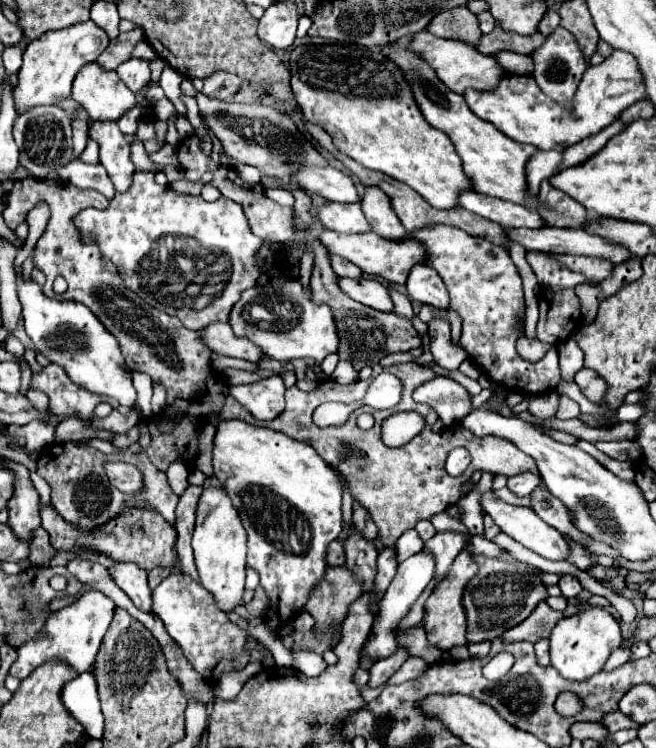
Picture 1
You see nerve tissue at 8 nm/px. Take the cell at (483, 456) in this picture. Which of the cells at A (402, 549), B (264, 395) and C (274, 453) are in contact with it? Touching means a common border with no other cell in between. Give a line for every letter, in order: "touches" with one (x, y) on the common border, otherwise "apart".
A: touches (400, 535)
B: touches (280, 412)
C: touches (297, 439)

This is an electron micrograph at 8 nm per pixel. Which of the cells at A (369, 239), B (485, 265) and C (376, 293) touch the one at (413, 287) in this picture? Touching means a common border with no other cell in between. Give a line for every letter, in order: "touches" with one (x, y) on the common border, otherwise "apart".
A: touches (410, 271)
B: touches (442, 281)
C: apart

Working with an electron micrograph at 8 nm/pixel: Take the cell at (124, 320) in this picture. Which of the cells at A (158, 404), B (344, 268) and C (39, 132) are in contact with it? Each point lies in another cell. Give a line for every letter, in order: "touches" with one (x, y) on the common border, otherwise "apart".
A: touches (165, 395)
B: apart
C: touches (36, 178)

